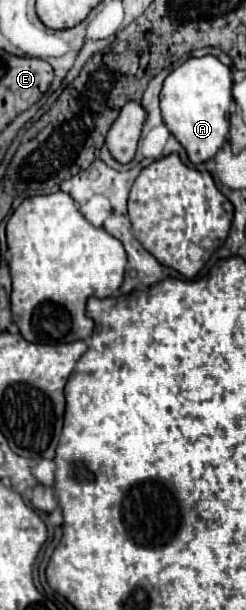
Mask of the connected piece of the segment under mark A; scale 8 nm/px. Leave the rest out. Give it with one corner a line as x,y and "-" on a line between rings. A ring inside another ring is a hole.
206,55
200,59
192,57
166,77
166,85
162,85
162,121
186,149
190,163
198,165
212,159
224,145
230,127
230,103
230,69
222,65
214,55

